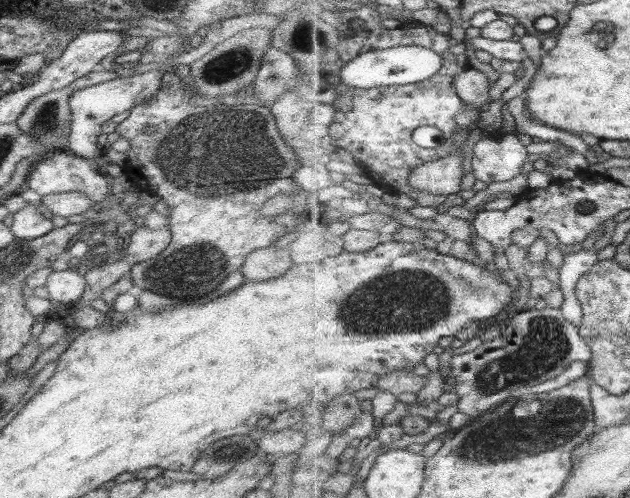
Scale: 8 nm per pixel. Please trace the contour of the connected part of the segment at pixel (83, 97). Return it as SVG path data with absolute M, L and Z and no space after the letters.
M167 68L164 71L151 70L141 74L133 74L129 77L115 78L110 81L75 90L68 97L68 107L71 109L72 121L70 126L70 135L67 141L67 150L75 156L81 156L87 160L95 162L95 164L99 167L99 171L102 171L111 179L120 177L122 174L126 173L126 168L122 168L114 163L107 163L107 161L103 159L103 157L105 157L105 149L101 148L98 144L98 137L101 134L101 126L116 115L133 109L135 105L139 105L139 103L143 103L143 101L147 101L147 99L149 99L157 91L157 89L160 88L161 76L168 70L169 69Z

